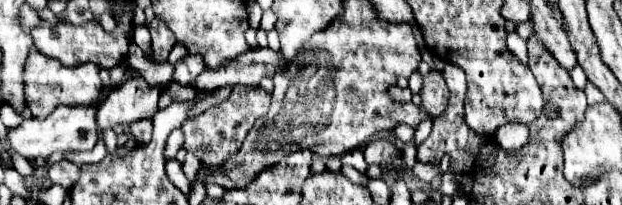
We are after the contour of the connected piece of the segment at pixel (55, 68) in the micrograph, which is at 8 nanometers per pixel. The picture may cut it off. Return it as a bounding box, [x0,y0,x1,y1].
[24,49,102,119]

